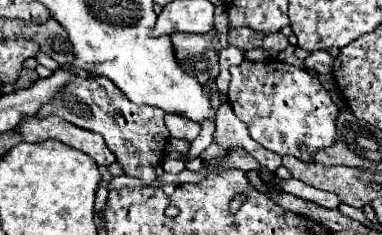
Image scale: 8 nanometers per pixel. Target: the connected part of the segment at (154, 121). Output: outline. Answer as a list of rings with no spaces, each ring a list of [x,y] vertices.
[[[76,77],[50,103],[40,107],[38,117],[48,115],[58,115],[76,127],[100,133],[108,149],[116,155],[116,161],[122,165],[124,175],[134,177],[146,185],[156,181],[156,167],[160,167],[166,159],[166,145],[170,135],[164,125],[164,111],[154,109],[152,105],[136,105],[128,101],[128,97],[124,97],[124,93],[120,93],[120,89],[116,89],[116,85],[106,77]]]

